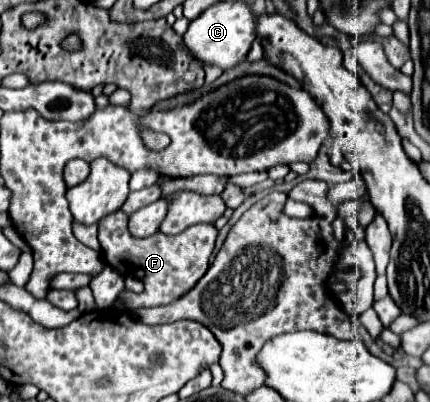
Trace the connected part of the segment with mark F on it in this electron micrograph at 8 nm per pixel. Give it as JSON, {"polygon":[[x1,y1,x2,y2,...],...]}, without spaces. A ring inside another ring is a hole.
{"polygon":[[117,210,111,216,105,216,99,222,99,236,101,236,101,250,105,254,105,262,115,268,123,276,133,276,145,284,145,292,133,298,123,300,127,310,137,310,141,306,161,306,169,304,175,298,189,292,199,278,209,268,209,256,215,248,217,228,213,224,195,224,181,232,179,236,163,236,161,232,149,238,131,238,127,232,127,214]]}

